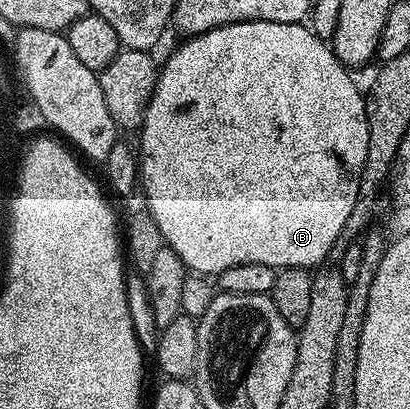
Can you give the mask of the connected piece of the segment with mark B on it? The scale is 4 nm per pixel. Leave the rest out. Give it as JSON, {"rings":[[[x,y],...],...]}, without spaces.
{"rings":[[[247,21],[246,23],[228,23],[222,27],[211,29],[202,35],[194,35],[186,38],[185,43],[181,43],[165,59],[165,64],[160,64],[157,73],[157,84],[155,85],[149,103],[145,106],[145,115],[141,118],[139,136],[141,135],[141,151],[139,147],[139,187],[145,190],[145,203],[147,212],[158,226],[159,233],[164,239],[164,246],[170,247],[176,255],[185,263],[190,272],[202,277],[216,277],[221,272],[232,267],[242,267],[245,263],[258,263],[267,265],[274,269],[284,269],[286,267],[304,267],[306,269],[317,269],[326,262],[325,259],[333,251],[333,246],[337,243],[337,238],[345,235],[347,217],[351,217],[351,209],[355,209],[355,201],[359,197],[359,185],[361,184],[361,174],[363,165],[367,161],[367,145],[369,144],[369,122],[365,112],[366,96],[363,91],[357,88],[357,83],[352,79],[350,68],[342,65],[337,59],[337,54],[333,52],[332,46],[326,40],[321,39],[305,23],[276,23],[275,21]]]}

